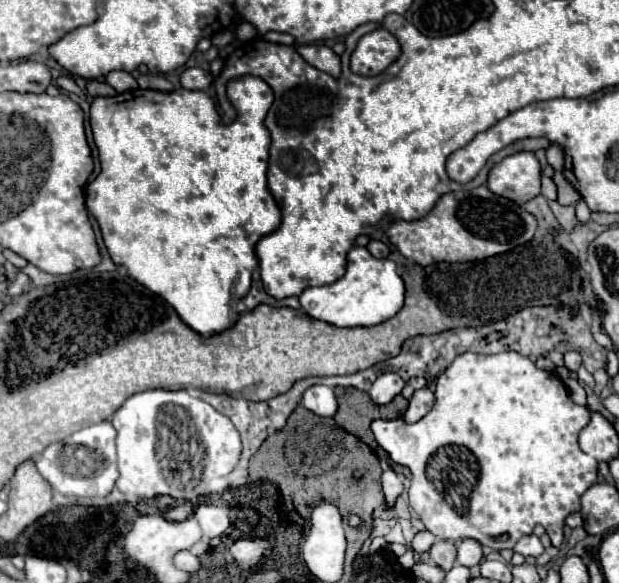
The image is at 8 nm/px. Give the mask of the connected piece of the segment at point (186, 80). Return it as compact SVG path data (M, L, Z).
M187 68L181 74L181 86L187 90L207 90L209 88L209 78L207 72L203 72L201 68Z

